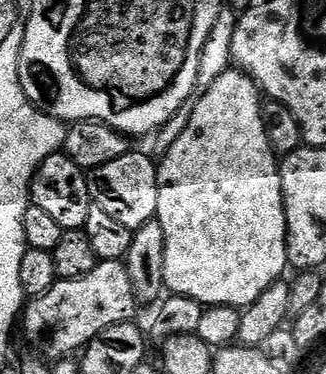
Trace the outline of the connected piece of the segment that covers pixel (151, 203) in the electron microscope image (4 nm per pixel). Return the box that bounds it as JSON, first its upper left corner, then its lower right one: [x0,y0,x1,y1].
[87,149,159,232]

